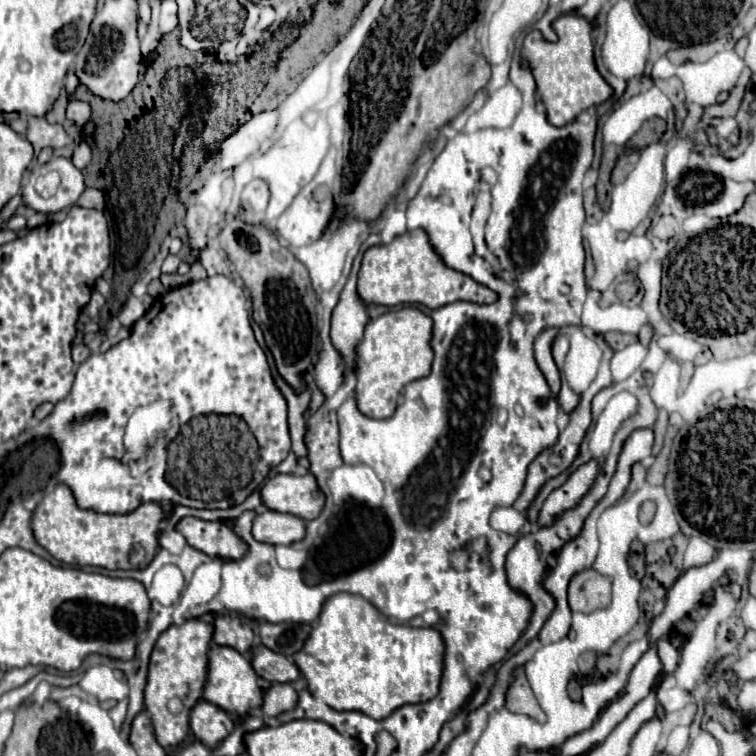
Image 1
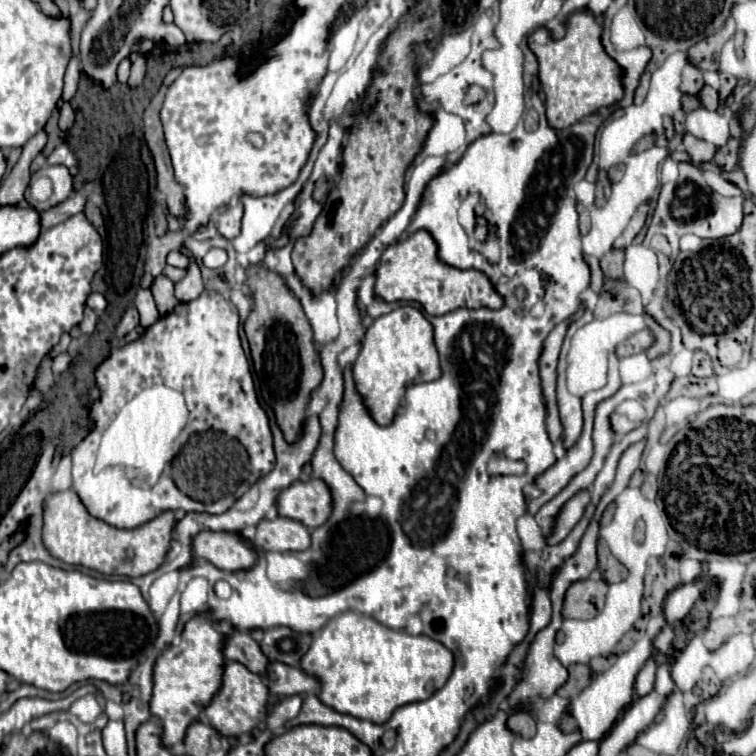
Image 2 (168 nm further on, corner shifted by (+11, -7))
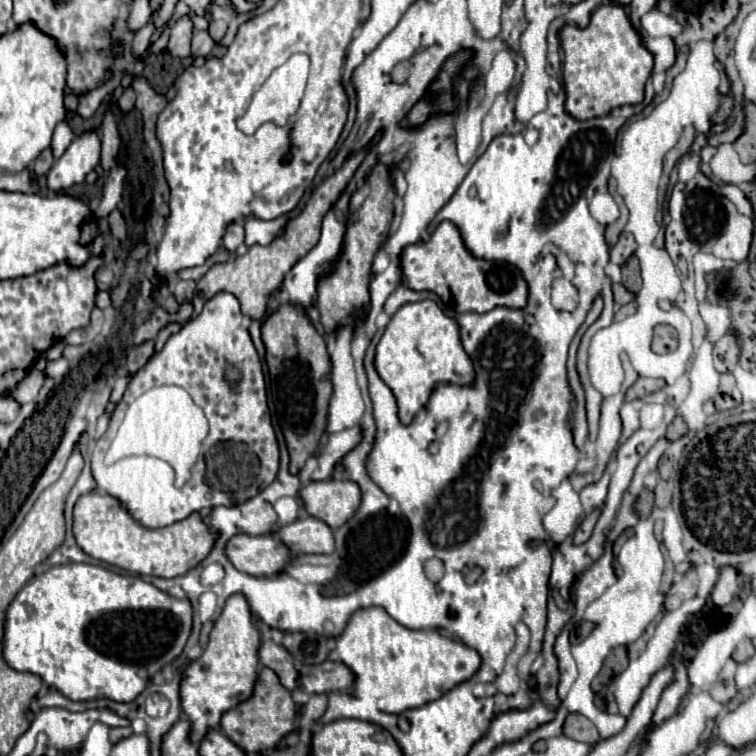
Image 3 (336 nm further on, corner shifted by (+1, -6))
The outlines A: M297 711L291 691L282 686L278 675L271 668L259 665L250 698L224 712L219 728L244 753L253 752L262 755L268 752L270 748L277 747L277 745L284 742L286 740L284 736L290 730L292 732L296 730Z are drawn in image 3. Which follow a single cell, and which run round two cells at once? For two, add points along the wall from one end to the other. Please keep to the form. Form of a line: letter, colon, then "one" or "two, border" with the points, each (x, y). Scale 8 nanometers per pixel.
A: one

